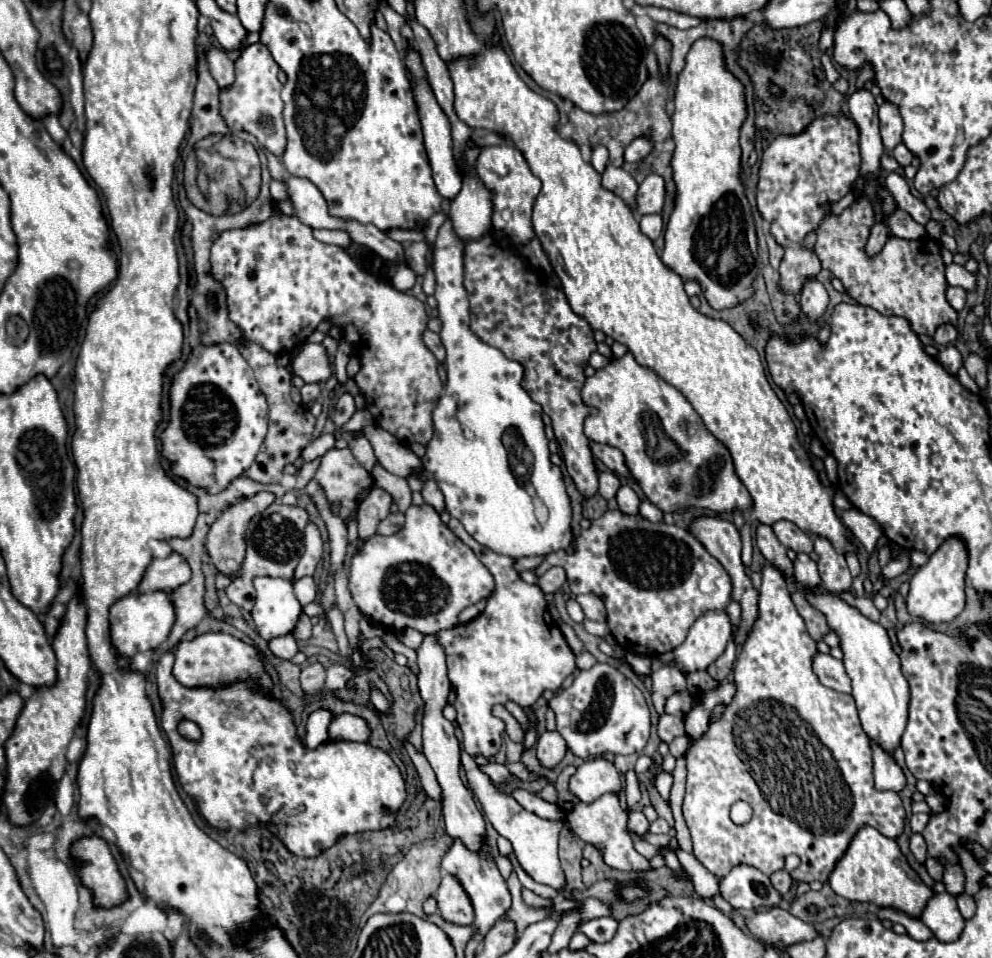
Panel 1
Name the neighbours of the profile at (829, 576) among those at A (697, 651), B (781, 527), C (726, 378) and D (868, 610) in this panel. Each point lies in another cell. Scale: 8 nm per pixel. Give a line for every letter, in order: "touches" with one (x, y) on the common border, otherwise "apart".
A: apart
B: touches (813, 543)
C: touches (830, 543)
D: touches (842, 591)

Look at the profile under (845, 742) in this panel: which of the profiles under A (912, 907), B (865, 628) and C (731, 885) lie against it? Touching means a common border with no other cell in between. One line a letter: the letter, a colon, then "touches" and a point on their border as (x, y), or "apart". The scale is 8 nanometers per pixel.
A: touches (852, 838)
B: touches (859, 719)
C: touches (747, 865)

